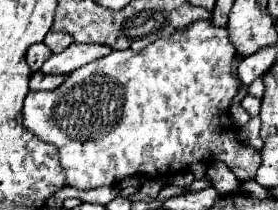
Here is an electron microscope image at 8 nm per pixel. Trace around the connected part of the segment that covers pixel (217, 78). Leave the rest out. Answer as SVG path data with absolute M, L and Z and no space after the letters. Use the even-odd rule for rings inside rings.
M196 21L194 25L186 25L186 29L174 31L170 37L150 43L140 53L112 51L90 65L82 65L74 73L68 73L66 81L54 91L30 91L22 107L24 127L58 149L68 187L82 191L116 185L128 175L158 177L176 173L204 159L208 163L224 161L244 181L256 175L260 153L236 141L236 127L228 117L230 101L238 91L232 77L234 57L236 49L228 41L226 27Z

